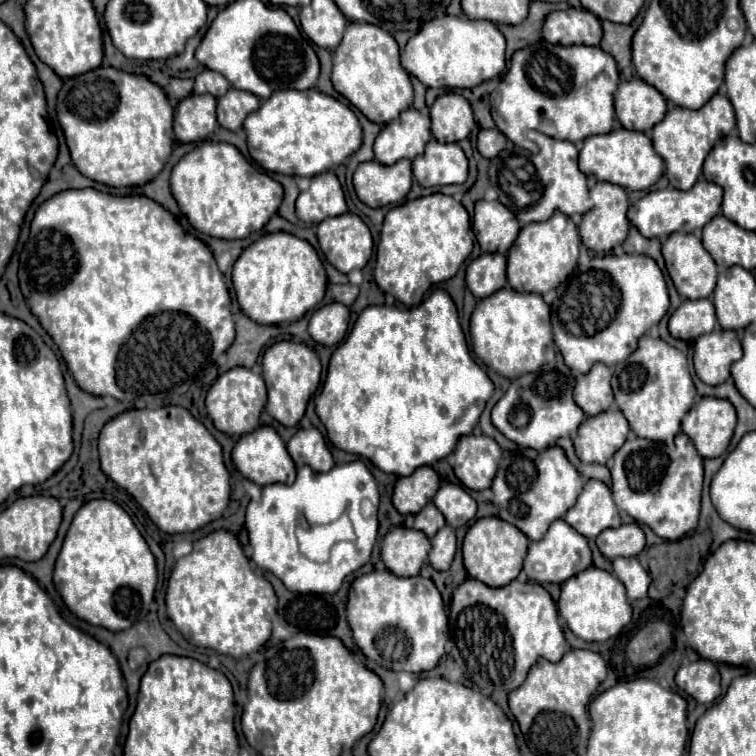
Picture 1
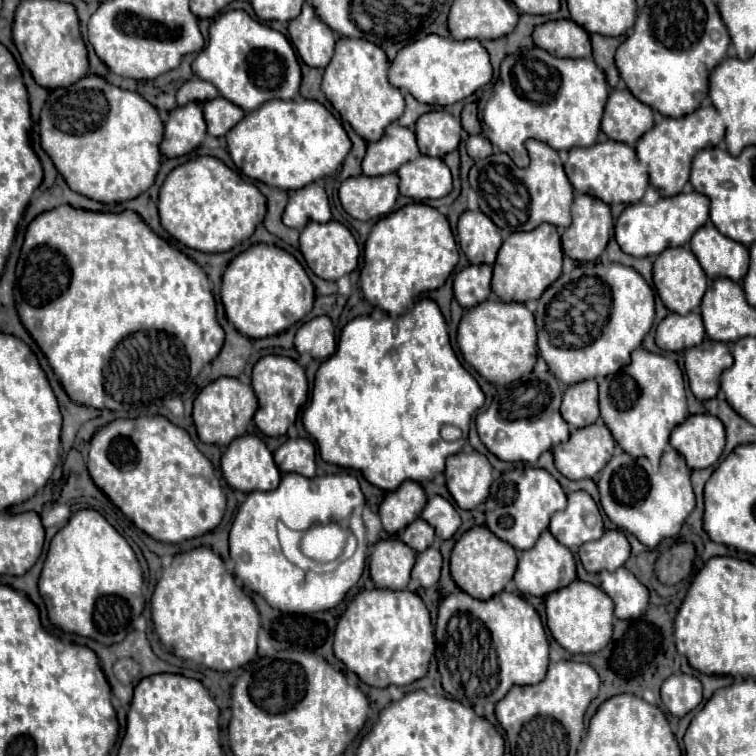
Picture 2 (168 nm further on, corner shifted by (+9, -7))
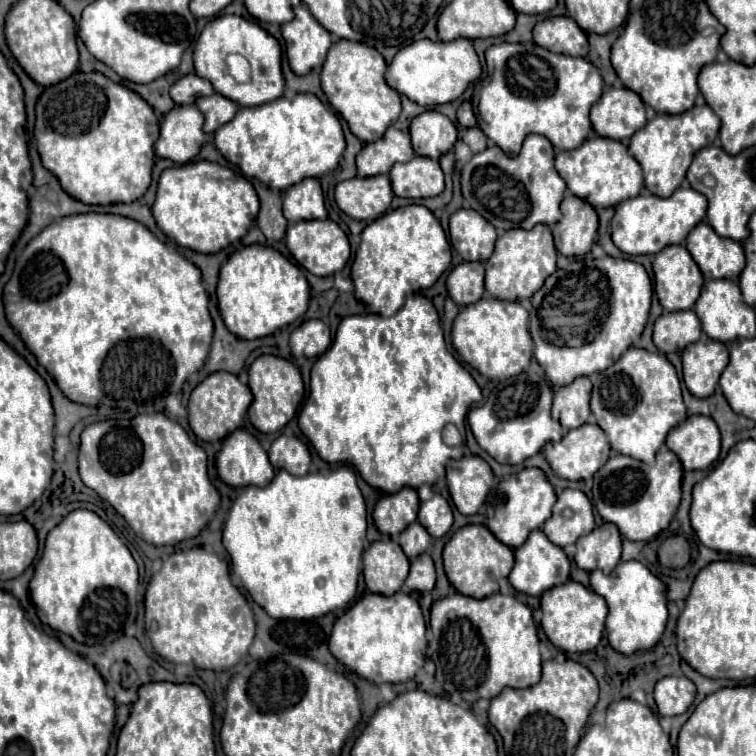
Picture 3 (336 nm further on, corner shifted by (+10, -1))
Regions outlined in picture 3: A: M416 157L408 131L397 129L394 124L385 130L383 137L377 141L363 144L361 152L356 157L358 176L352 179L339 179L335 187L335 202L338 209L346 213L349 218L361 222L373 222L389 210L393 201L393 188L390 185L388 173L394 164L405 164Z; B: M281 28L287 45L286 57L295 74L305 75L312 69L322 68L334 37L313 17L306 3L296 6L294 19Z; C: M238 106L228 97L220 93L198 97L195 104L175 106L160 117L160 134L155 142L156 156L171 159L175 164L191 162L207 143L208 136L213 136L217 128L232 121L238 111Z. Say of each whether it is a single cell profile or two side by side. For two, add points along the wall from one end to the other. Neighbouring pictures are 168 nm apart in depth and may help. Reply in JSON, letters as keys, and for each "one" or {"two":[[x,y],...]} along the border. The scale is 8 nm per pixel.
{"A":{"two":[[387,175],[372,175],[358,176]]},"B":"one","C":{"two":[[194,104],[203,118],[202,128],[207,136]]}}

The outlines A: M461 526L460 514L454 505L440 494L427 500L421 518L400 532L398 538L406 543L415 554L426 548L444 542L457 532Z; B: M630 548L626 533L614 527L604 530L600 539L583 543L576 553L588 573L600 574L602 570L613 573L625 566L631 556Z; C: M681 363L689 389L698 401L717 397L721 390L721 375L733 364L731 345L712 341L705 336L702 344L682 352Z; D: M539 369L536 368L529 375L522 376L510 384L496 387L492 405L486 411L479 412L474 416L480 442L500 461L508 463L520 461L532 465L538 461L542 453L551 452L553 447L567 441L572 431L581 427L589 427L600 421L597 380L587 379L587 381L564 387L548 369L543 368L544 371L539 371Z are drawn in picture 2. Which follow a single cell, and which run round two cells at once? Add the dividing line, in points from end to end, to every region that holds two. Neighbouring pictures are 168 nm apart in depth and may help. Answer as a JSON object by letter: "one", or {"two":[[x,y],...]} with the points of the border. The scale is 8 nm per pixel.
{"A":{"two":[[421,518],[433,529],[436,541]]},"B":"one","C":"one","D":{"two":[[564,387],[558,413],[571,431]]}}

